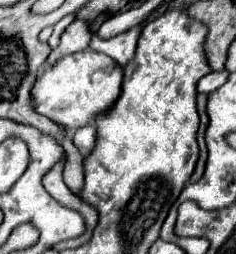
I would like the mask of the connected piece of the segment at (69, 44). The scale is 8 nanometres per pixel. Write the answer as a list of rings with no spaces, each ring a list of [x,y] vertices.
[[[76,18],[76,20],[62,32],[62,36],[60,36],[60,46],[58,46],[56,50],[52,50],[52,54],[48,56],[46,64],[52,66],[52,64],[54,64],[56,60],[60,60],[62,56],[88,48],[88,42],[90,42],[90,28],[86,26],[84,20]]]

